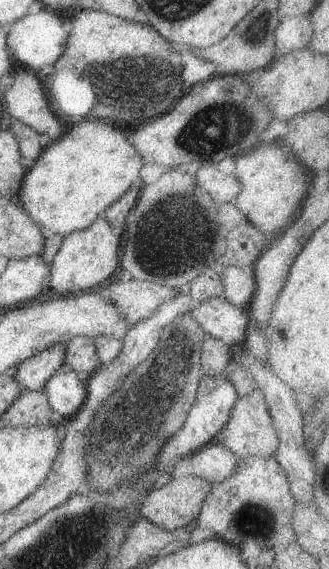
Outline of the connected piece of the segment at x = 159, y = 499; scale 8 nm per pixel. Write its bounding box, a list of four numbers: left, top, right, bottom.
[140,475,212,531]

